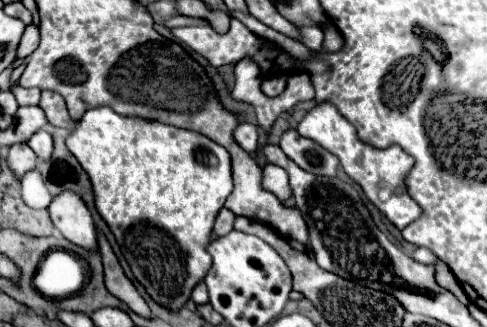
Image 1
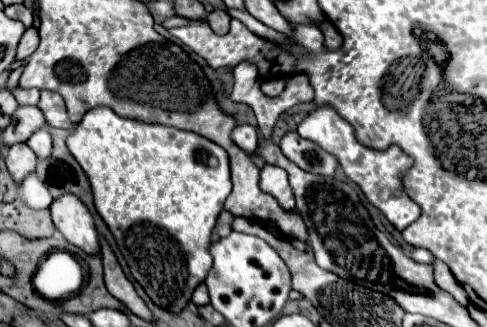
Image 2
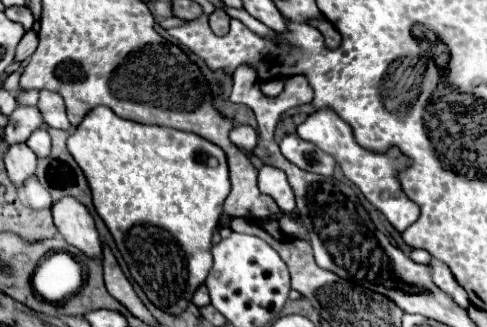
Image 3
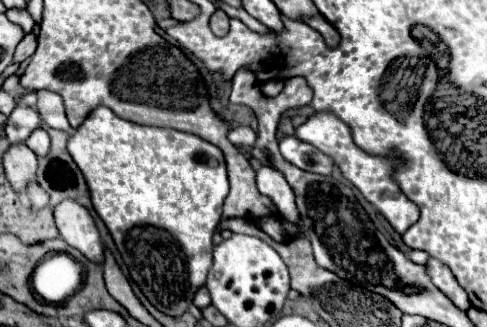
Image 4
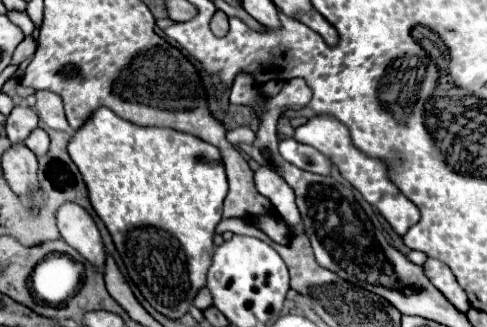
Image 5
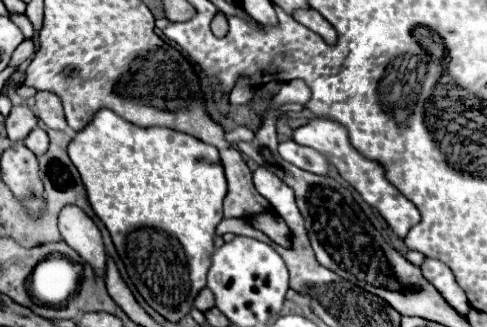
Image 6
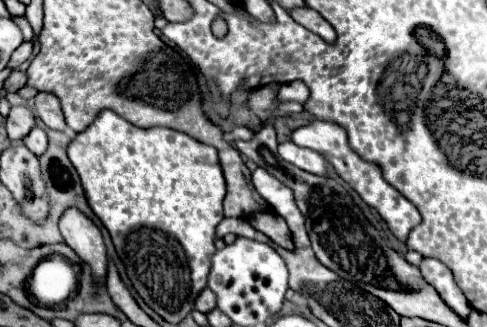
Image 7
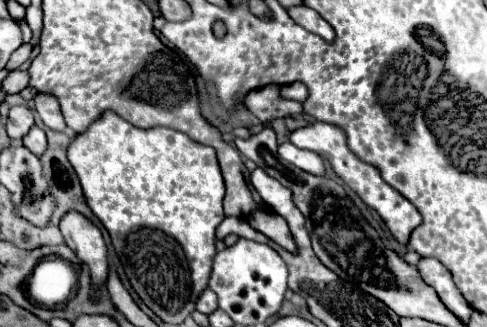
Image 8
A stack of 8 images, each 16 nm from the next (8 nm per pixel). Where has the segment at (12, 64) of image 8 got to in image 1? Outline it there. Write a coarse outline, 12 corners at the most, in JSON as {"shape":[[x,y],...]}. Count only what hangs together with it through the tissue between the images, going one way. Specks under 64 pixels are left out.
{"shape":[[32,22],[24,30],[18,58],[30,56],[40,42],[40,26]]}

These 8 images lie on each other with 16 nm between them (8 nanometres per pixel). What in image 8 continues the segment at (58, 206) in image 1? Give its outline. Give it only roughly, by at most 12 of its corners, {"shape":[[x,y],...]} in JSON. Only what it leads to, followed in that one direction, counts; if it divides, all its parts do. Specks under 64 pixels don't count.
{"shape":[[76,210],[60,232],[90,266],[94,296],[108,276],[102,232]]}

